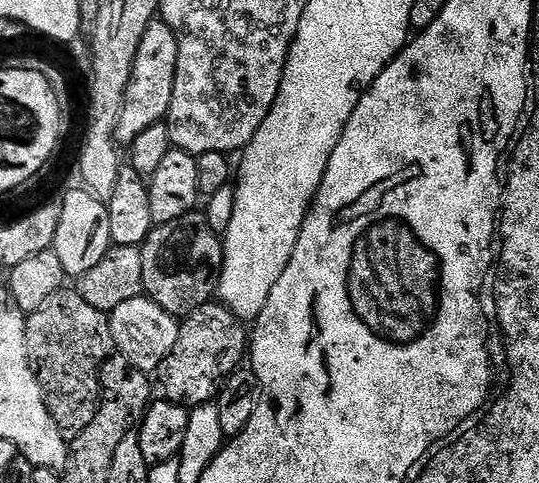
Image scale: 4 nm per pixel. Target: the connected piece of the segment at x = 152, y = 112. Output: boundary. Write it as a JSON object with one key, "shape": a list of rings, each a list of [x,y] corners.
{"shape":[[[158,17],[150,21],[146,31],[143,33],[143,41],[139,41],[139,53],[135,53],[135,61],[131,69],[131,81],[127,85],[125,103],[121,107],[121,116],[117,122],[117,142],[121,145],[128,145],[139,137],[146,129],[151,129],[151,125],[162,122],[168,116],[171,97],[175,89],[175,69],[179,65],[179,41],[165,20]]]}

